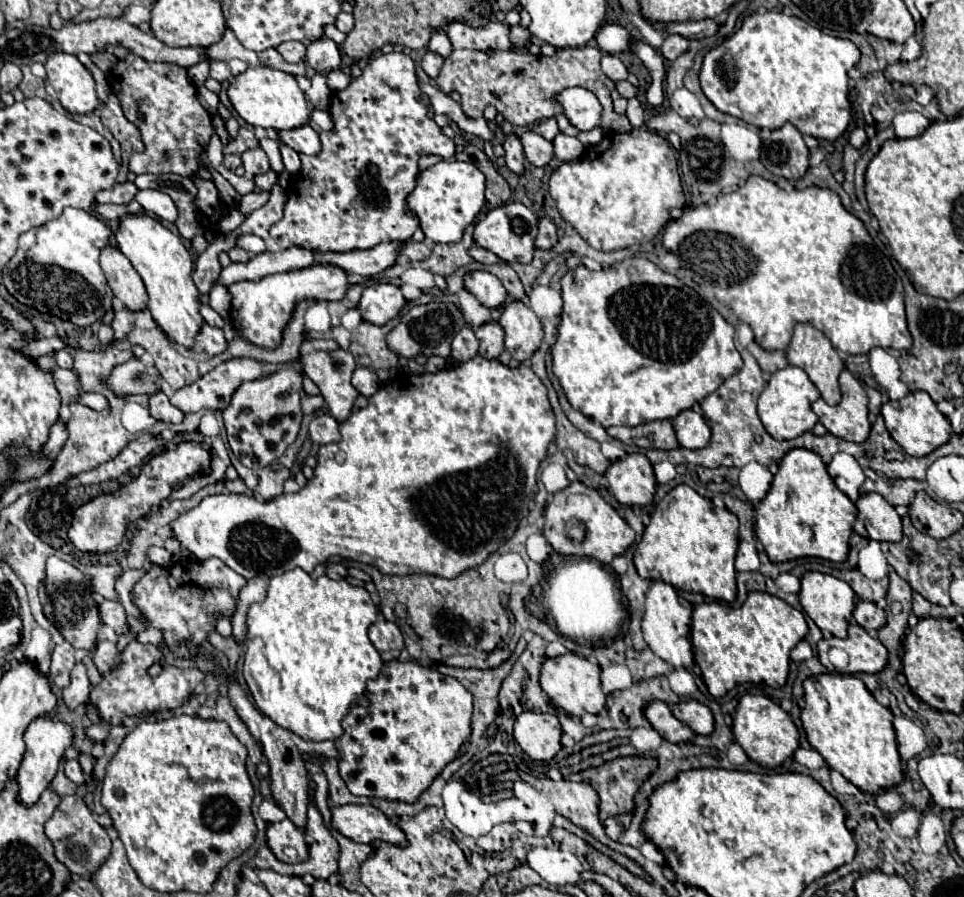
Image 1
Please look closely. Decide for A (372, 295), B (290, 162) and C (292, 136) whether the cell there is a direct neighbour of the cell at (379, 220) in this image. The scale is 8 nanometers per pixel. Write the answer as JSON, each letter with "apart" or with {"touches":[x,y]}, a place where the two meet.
{"A":"apart","B":{"touches":[301,164]},"C":{"touches":[318,151]}}

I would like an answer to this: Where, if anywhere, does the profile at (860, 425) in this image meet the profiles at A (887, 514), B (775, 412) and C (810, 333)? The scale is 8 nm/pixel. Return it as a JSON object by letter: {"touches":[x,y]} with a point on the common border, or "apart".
{"A":"apart","B":{"touches":[813,410]},"C":{"touches":[840,390]}}

